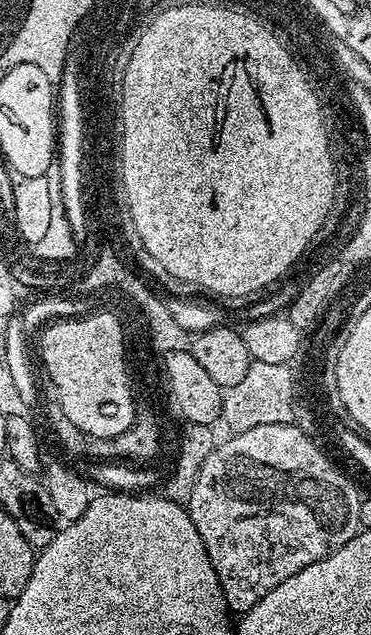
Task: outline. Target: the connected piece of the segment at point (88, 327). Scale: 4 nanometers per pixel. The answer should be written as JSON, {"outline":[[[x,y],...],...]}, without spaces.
{"outline":[[[90,315],[71,318],[69,321],[54,321],[41,332],[42,363],[50,374],[53,390],[58,396],[62,411],[83,435],[96,439],[111,439],[121,431],[128,411],[126,379],[120,373],[120,354],[128,347],[122,341],[122,327],[114,315]]]}

